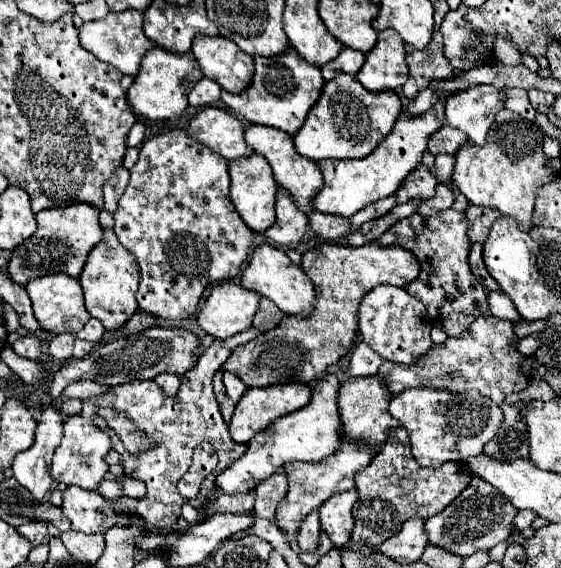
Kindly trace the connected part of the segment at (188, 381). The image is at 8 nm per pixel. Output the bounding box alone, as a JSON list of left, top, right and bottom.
[82,327,260,529]

